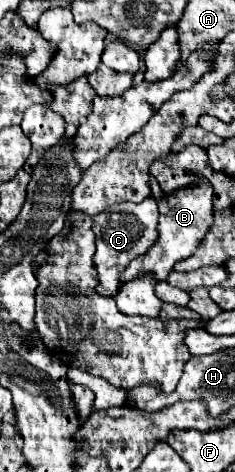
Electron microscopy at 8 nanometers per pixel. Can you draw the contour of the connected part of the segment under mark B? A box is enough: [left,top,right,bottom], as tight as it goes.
[121,182,213,284]

